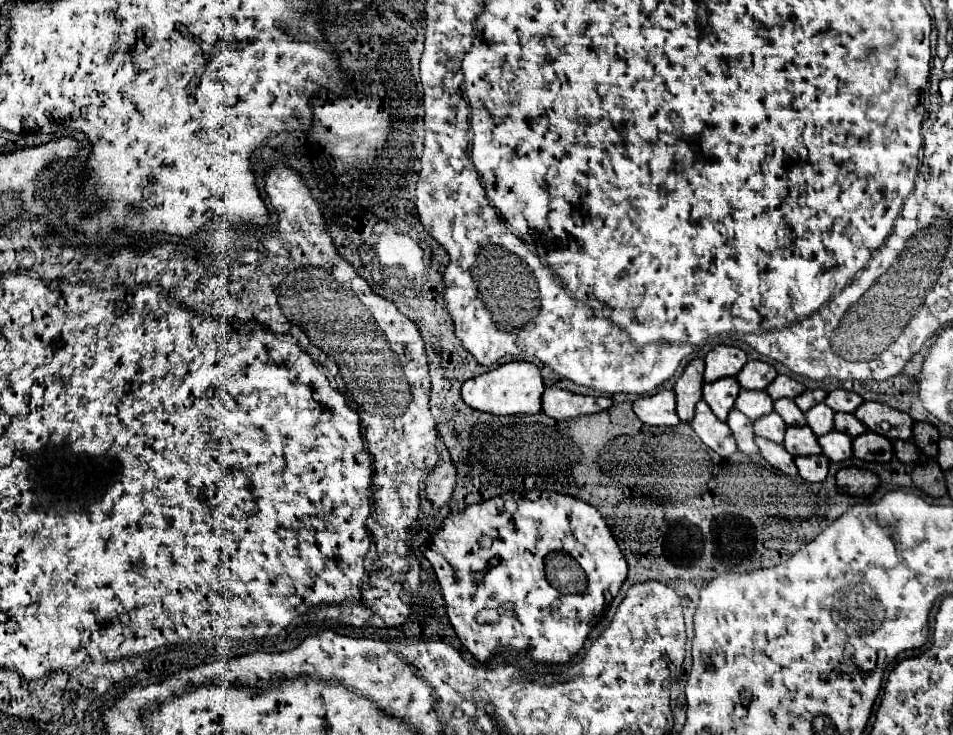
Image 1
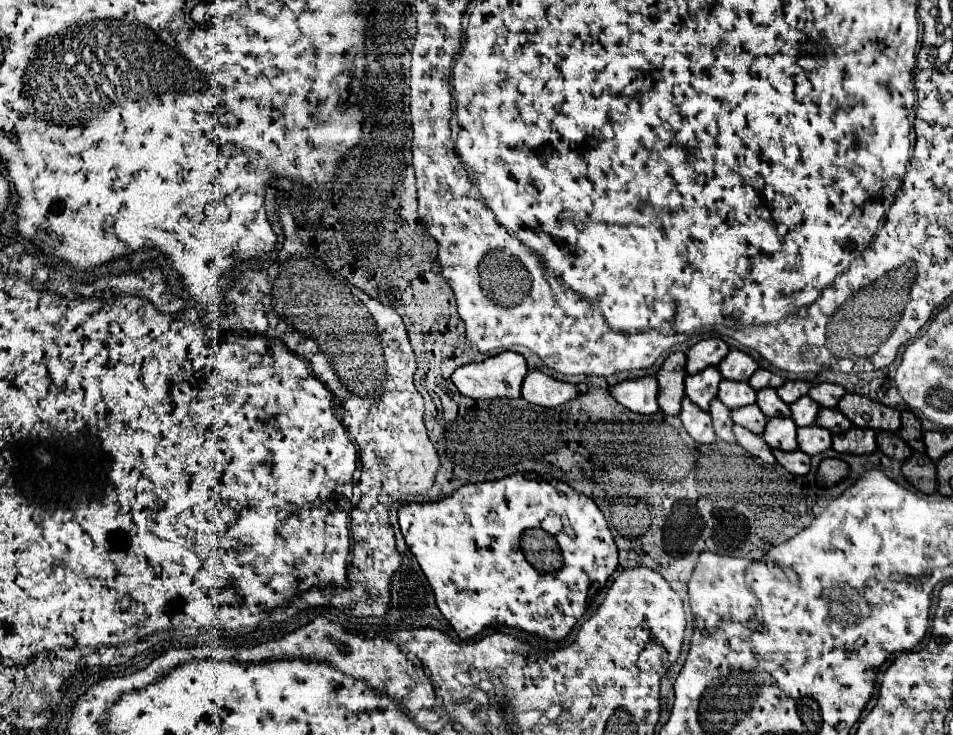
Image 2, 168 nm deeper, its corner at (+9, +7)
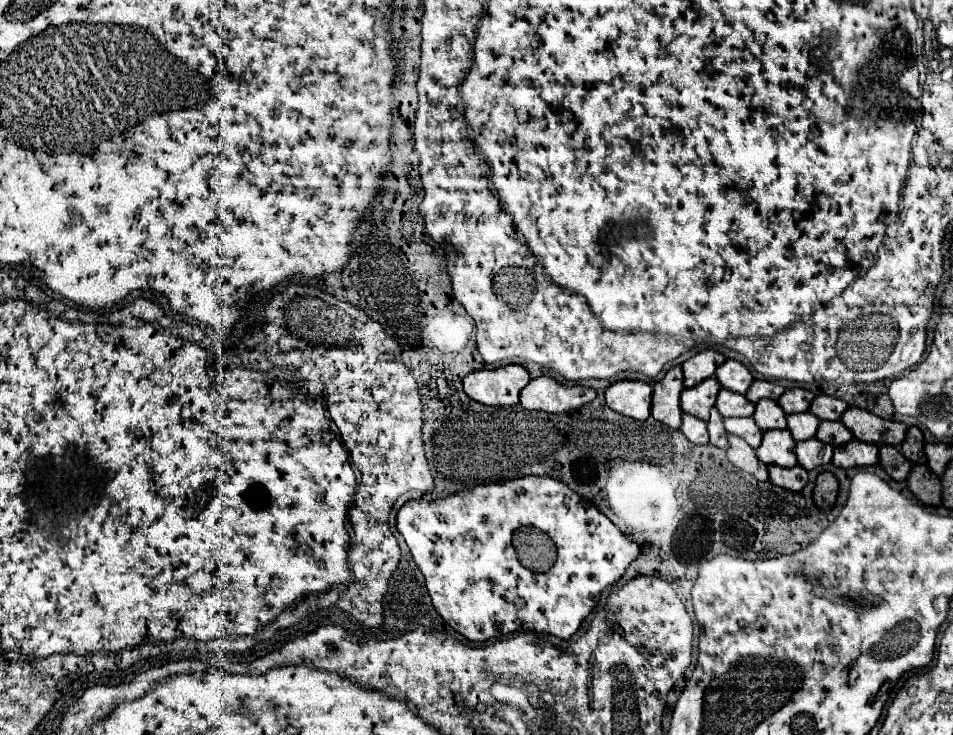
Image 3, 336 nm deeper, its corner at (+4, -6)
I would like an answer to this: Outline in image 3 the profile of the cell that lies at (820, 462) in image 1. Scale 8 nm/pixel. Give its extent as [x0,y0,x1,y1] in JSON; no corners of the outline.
[768,465,808,491]

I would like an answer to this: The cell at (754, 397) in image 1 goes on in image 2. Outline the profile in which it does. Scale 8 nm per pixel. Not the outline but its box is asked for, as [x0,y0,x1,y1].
[717,380,755,408]

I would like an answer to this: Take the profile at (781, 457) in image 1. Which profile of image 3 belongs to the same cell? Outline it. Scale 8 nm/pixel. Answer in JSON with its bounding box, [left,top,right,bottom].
[726,435,768,481]

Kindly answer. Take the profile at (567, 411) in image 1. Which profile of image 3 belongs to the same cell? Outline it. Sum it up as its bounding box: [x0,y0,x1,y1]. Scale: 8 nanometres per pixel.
[520,377,596,413]

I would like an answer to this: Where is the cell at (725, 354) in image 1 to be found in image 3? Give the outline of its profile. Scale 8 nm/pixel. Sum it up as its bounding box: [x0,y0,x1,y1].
[682,351,726,387]

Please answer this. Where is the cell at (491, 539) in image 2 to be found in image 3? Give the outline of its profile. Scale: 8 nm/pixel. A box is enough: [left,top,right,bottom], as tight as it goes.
[396,475,640,641]

